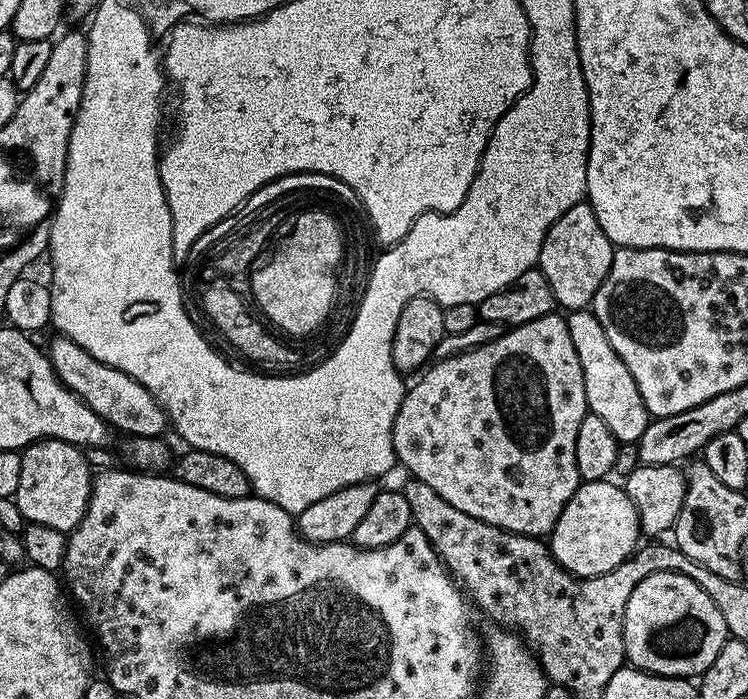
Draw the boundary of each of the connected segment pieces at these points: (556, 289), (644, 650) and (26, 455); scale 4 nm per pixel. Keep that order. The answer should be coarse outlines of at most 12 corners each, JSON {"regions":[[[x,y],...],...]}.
{"regions":[[[586,202],[550,226],[538,267],[561,309],[584,310],[614,246]],[[680,572],[642,578],[624,655],[699,678],[730,638],[710,594]],[[65,440],[23,449],[14,499],[27,523],[71,534],[94,468]]]}

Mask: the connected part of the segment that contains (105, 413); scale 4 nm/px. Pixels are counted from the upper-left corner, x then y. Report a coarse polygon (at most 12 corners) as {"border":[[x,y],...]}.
{"border":[[68,336],[56,376],[124,436],[163,437],[164,407],[130,374]]}

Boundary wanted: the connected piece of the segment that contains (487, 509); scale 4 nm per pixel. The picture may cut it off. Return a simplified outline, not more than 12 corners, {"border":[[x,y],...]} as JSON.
{"border":[[567,319],[437,359],[399,467],[547,537],[589,415]]}

